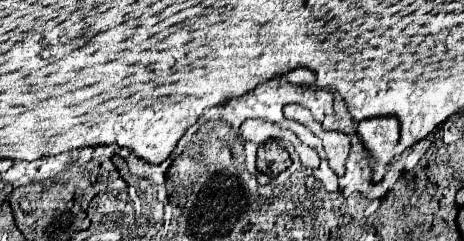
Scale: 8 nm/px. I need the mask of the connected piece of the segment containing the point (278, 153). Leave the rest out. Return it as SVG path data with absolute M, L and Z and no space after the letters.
M266 143L266 145L258 147L256 167L258 167L258 171L262 175L276 177L282 171L286 171L290 165L292 165L292 159L290 159L288 151L280 143Z

